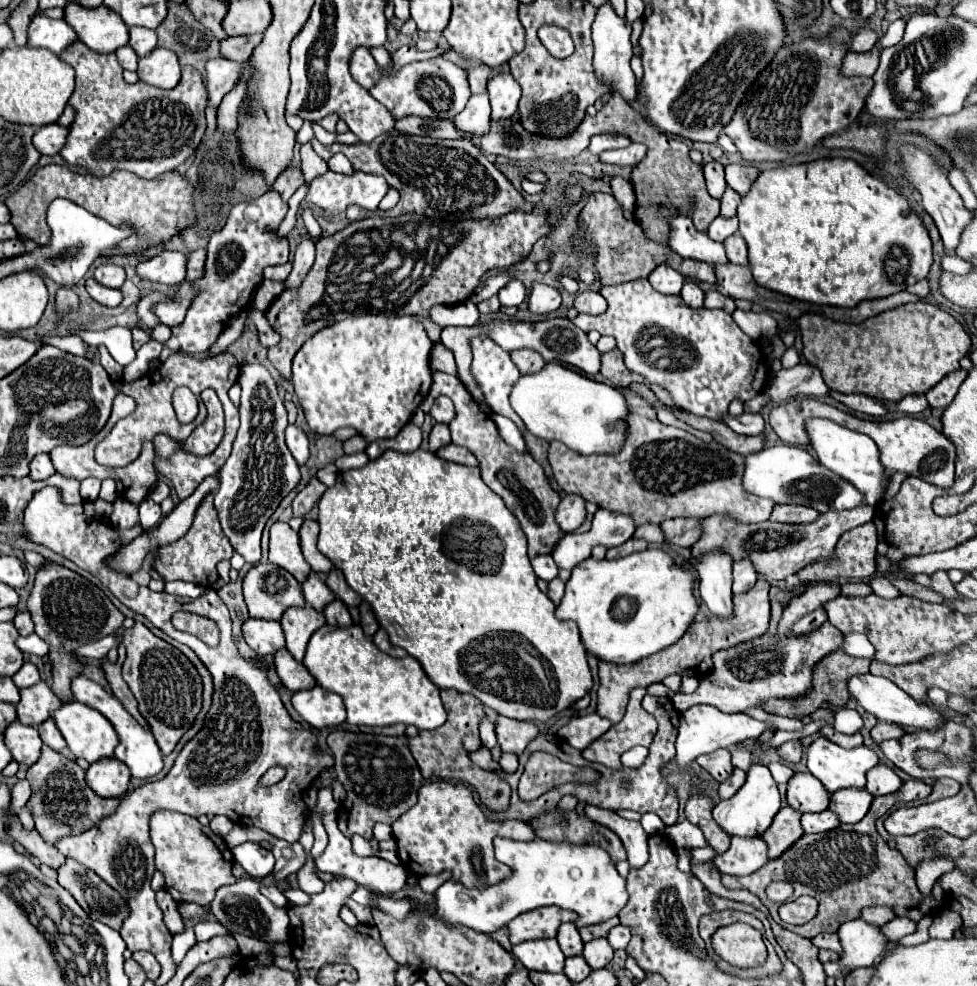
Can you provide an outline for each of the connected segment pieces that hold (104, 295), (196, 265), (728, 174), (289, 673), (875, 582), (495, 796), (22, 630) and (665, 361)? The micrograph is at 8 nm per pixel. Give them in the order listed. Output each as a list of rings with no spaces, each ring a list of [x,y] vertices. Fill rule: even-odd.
[[[87,278],[85,288],[87,288],[89,296],[91,296],[93,300],[97,300],[99,304],[103,304],[103,306],[115,308],[115,306],[121,304],[121,292],[119,292],[119,290],[105,288],[105,286],[101,286],[97,280],[93,280],[93,278]]]
[[[205,250],[191,252],[189,258],[187,258],[187,274],[185,274],[185,280],[187,282],[197,280],[197,276],[201,276],[203,266],[205,266]]]
[[[725,166],[725,182],[729,188],[733,188],[735,192],[739,192],[741,196],[751,188],[751,184],[755,182],[755,178],[759,176],[759,170],[755,166]]]
[[[281,648],[275,652],[275,668],[277,668],[277,674],[283,682],[285,688],[289,688],[291,692],[297,692],[297,690],[307,690],[307,688],[313,688],[317,682],[315,678],[309,674],[309,670],[297,662],[289,652],[287,648]]]
[[[883,576],[881,578],[869,578],[869,586],[873,588],[873,592],[877,592],[883,598],[895,598],[895,596],[899,596],[899,592]]]
[[[441,690],[441,700],[447,708],[447,722],[435,730],[421,730],[415,738],[409,738],[409,750],[413,758],[417,760],[417,766],[423,774],[423,778],[441,778],[441,780],[461,780],[469,786],[473,786],[479,792],[481,802],[493,810],[493,812],[505,812],[509,810],[509,784],[495,776],[493,772],[487,772],[467,758],[469,750],[477,750],[481,746],[479,740],[479,724],[485,718],[483,706],[479,700],[473,700],[473,696],[465,696],[453,690]]]
[[[17,612],[17,616],[13,618],[13,624],[21,636],[33,634],[33,620],[31,620],[29,612]]]
[[[631,280],[631,282],[625,282],[625,284],[617,284],[617,286],[601,286],[599,290],[607,302],[609,302],[609,308],[599,314],[599,316],[583,316],[579,314],[573,324],[577,328],[581,328],[583,332],[589,332],[589,330],[597,330],[599,334],[611,334],[615,340],[617,340],[617,348],[623,352],[625,356],[625,366],[631,370],[631,372],[637,372],[641,374],[643,378],[647,378],[651,384],[659,384],[661,388],[665,388],[673,402],[679,406],[679,408],[685,408],[697,416],[707,416],[707,418],[713,418],[713,420],[721,420],[721,416],[727,412],[731,400],[751,400],[755,396],[759,396],[763,390],[765,390],[765,384],[767,384],[767,378],[769,378],[769,372],[765,370],[765,362],[763,362],[763,352],[761,352],[761,346],[755,344],[737,324],[735,320],[731,318],[731,314],[725,314],[725,310],[707,310],[707,308],[699,308],[699,310],[693,310],[689,306],[683,304],[683,300],[679,296],[665,296],[665,294],[659,294],[657,290],[651,288],[651,284],[647,280]]]

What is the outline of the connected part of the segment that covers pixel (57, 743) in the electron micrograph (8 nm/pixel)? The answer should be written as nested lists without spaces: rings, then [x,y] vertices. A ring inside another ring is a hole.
[[[49,718],[49,720],[45,720],[41,726],[39,726],[39,734],[41,734],[41,740],[49,746],[49,748],[53,748],[53,750],[57,750],[57,752],[61,752],[67,744],[65,744],[65,738],[61,736],[61,732],[57,730],[57,726],[53,724],[53,720]]]

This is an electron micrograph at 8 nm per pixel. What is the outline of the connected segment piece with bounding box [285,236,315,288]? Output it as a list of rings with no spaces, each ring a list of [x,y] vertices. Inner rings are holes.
[[[307,236],[295,252],[291,274],[285,278],[285,288],[299,288],[301,282],[305,280],[305,274],[309,272],[313,260],[315,260],[315,242]]]

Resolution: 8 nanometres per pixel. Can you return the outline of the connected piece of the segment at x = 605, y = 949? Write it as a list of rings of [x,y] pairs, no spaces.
[[[597,938],[597,940],[591,940],[585,944],[583,958],[587,960],[587,964],[593,970],[605,968],[613,958],[613,948],[607,944],[607,938]]]

